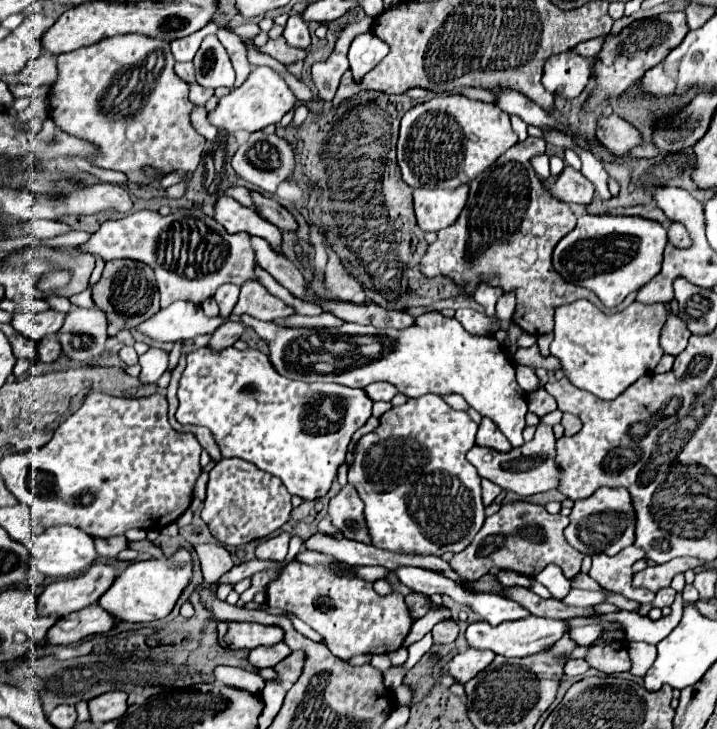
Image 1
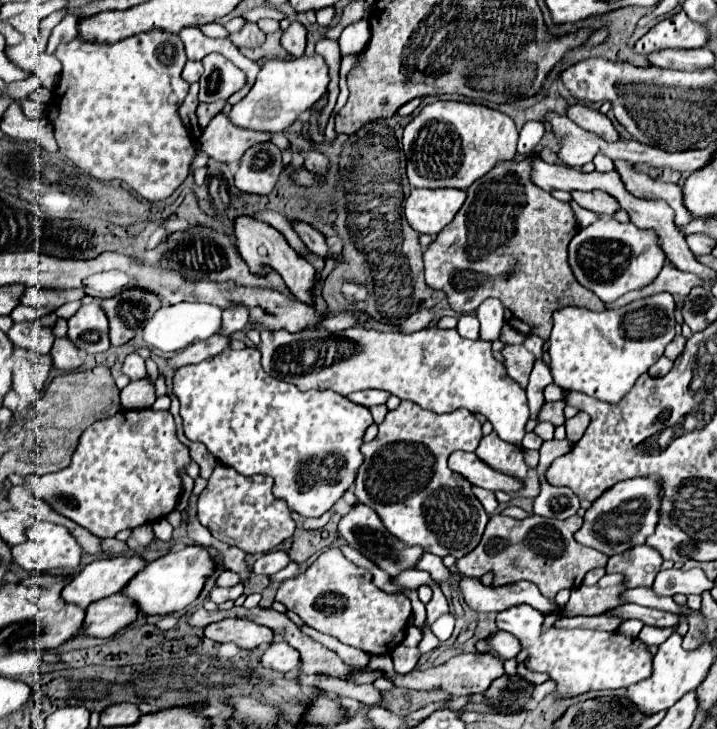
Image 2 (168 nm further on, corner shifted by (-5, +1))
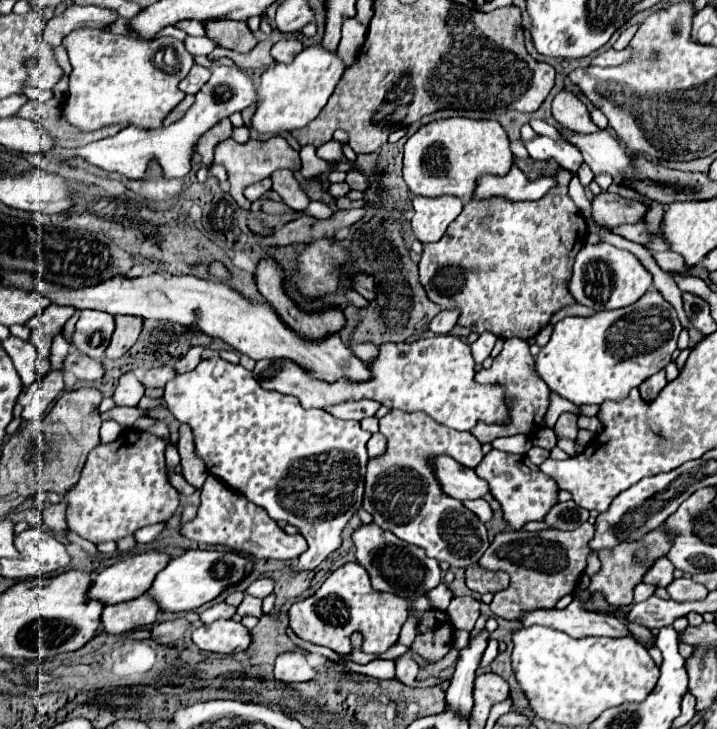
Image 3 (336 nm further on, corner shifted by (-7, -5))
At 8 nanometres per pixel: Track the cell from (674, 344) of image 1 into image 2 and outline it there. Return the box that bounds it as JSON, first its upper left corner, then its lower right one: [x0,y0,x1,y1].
[665,334,687,360]

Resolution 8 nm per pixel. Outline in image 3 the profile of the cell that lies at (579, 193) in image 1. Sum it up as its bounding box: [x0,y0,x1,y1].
[593,192,649,226]

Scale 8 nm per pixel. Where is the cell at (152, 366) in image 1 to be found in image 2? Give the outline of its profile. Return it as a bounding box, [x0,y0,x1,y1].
[121,376,155,410]

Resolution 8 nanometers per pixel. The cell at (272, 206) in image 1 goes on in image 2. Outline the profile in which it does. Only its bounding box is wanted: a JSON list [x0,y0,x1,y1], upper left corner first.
[291,222,329,256]

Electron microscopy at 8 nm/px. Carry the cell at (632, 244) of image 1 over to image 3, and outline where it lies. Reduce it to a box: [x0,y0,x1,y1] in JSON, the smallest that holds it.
[569,242,653,312]

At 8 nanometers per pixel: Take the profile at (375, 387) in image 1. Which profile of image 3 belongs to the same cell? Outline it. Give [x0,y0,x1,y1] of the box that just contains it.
[325,400,381,420]

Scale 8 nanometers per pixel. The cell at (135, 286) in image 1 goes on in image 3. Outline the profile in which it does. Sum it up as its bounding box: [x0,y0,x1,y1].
[105,316,143,358]

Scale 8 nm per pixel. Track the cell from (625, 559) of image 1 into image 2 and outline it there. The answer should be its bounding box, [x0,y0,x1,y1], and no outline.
[605,544,663,588]

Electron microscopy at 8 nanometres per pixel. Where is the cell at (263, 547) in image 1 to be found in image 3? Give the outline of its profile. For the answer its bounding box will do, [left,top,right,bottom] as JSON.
[245,578,273,600]

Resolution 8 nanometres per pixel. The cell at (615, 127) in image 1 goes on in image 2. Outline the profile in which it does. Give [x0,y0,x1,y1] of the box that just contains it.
[567,104,621,142]

